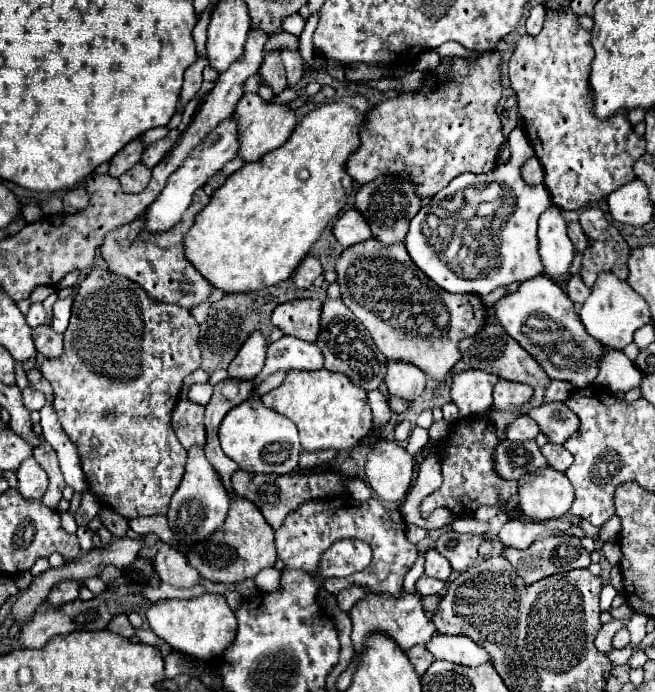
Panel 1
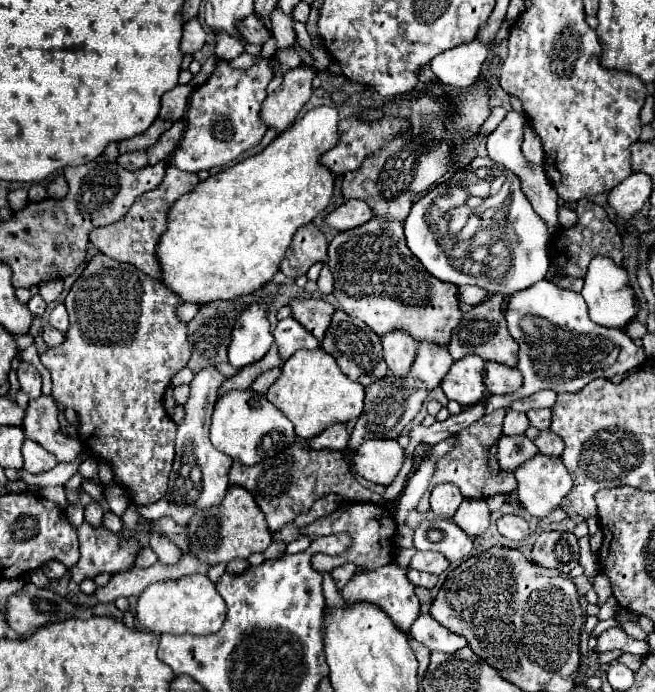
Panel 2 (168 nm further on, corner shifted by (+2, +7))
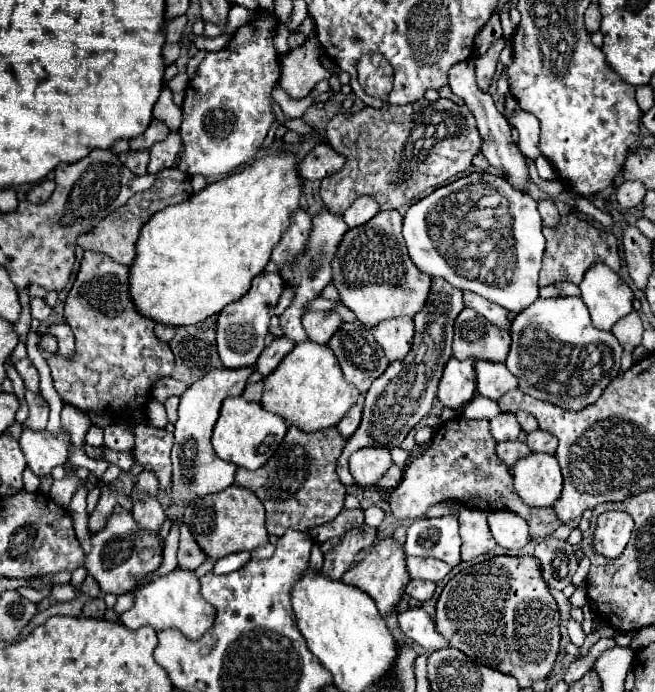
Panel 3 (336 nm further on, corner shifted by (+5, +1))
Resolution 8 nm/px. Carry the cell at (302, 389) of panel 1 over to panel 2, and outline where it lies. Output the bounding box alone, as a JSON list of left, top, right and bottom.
[266,348,364,438]

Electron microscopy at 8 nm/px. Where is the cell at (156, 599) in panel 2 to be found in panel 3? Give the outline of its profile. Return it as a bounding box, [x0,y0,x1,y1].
[121,570,215,640]

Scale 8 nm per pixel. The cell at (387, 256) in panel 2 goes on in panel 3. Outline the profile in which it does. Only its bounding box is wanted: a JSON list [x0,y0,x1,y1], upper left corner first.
[331,210,431,328]

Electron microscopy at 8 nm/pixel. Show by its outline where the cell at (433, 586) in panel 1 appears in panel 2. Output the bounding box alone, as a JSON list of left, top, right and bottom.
[408,568,438,590]

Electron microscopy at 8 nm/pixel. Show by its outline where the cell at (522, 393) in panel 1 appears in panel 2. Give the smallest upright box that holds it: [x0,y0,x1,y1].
[484,362,522,394]

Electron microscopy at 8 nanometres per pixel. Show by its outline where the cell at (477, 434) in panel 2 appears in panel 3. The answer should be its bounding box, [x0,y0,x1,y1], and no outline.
[389,416,561,538]

